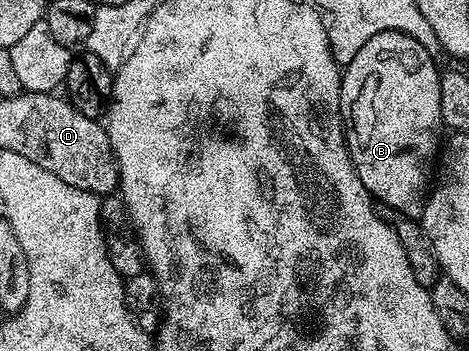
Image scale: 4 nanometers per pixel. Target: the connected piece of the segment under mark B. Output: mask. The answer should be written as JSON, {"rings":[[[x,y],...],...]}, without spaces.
{"rings":[[[382,31],[378,35],[370,35],[362,47],[350,59],[350,63],[343,66],[342,76],[340,79],[340,117],[344,121],[344,142],[348,144],[348,154],[354,163],[354,171],[358,171],[358,179],[362,179],[362,187],[366,187],[368,194],[375,199],[381,206],[389,205],[392,209],[397,209],[404,217],[423,218],[424,202],[430,192],[430,178],[434,173],[434,162],[442,149],[442,122],[440,119],[440,75],[441,70],[436,69],[437,58],[428,52],[418,39],[414,39],[405,33],[398,31]]]}

